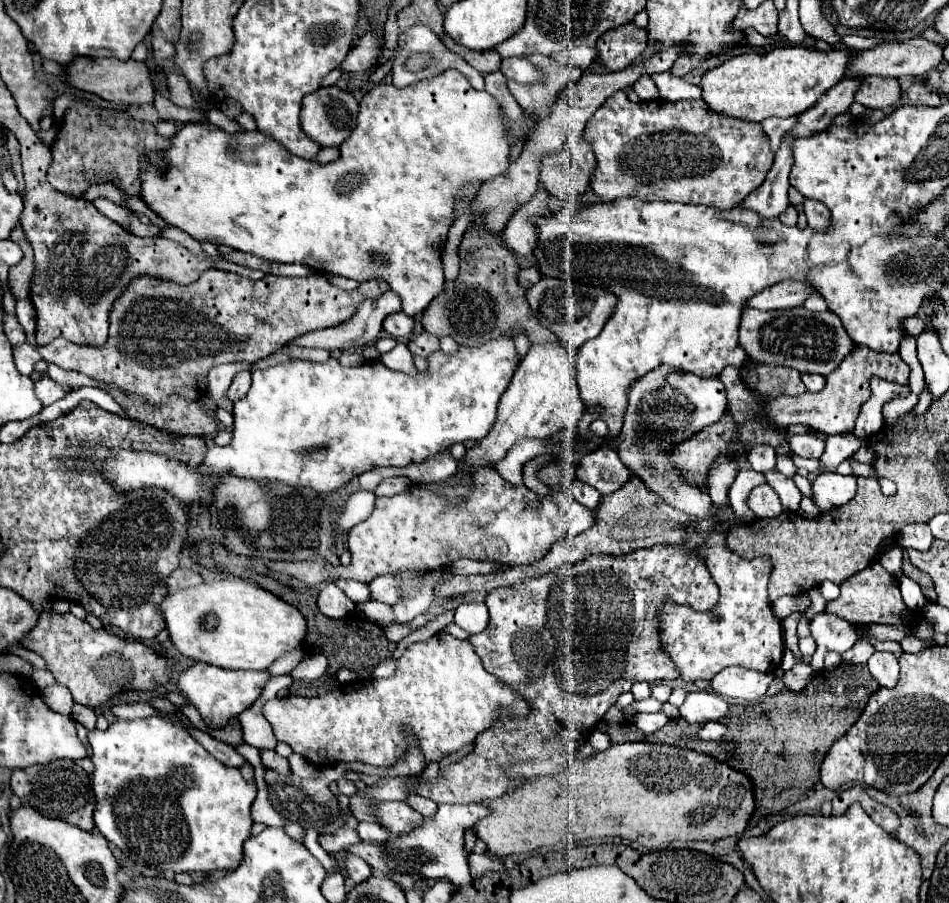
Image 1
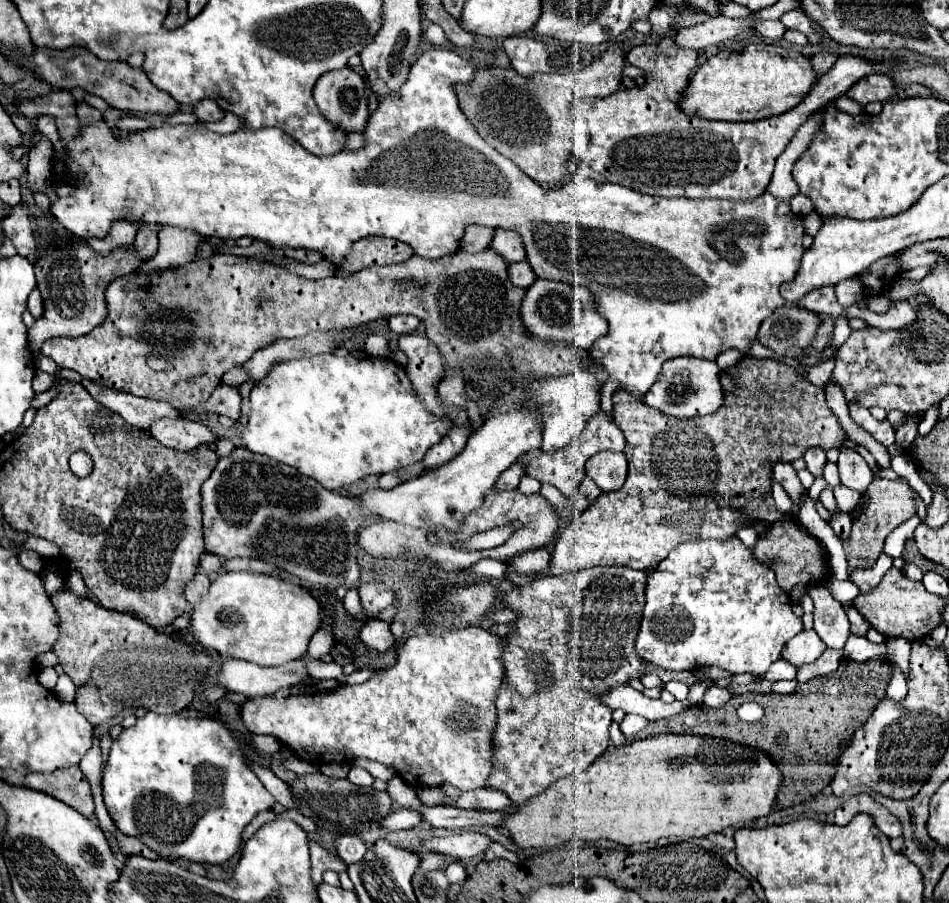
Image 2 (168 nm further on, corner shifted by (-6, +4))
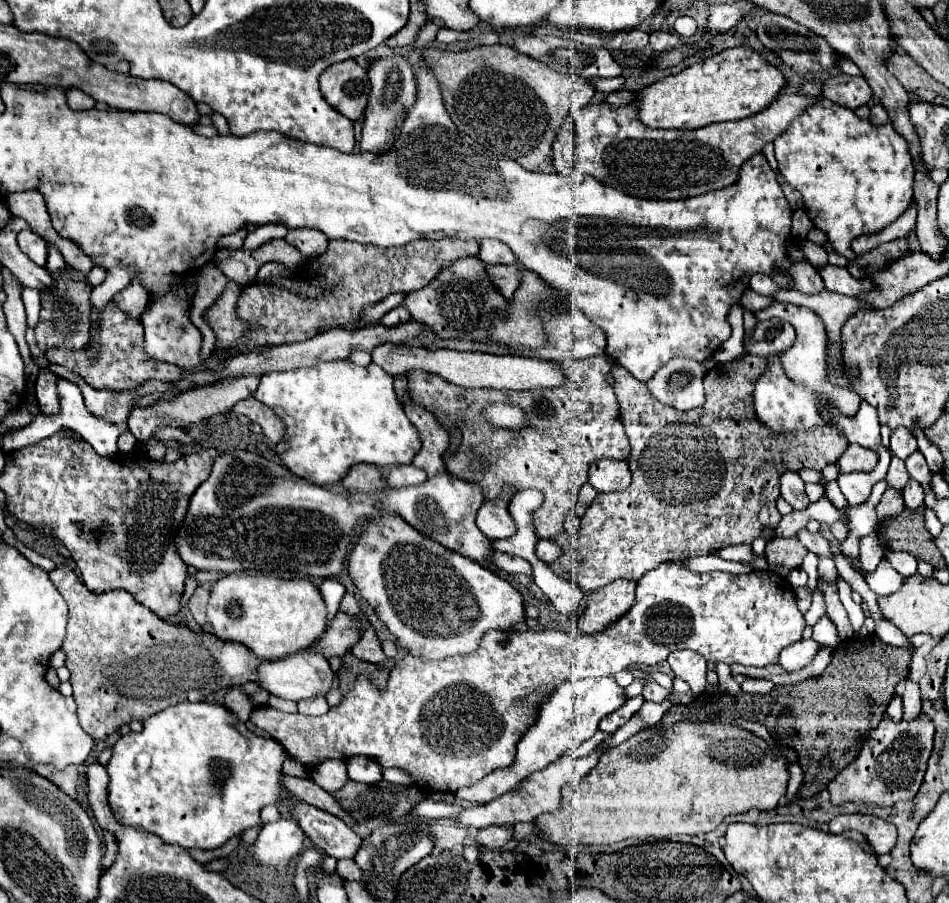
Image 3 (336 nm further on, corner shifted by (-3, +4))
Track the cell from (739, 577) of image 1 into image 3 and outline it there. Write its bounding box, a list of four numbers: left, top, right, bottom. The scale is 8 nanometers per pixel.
[249,561,805,793]

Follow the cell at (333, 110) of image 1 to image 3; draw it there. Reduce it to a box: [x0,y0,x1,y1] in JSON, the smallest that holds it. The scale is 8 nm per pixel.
[319,61,369,121]

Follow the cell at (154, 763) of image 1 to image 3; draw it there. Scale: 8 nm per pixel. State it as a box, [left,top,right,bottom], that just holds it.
[107,703,287,849]

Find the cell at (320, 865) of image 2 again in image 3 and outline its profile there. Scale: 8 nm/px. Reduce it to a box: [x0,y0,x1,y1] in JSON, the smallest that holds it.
[337,859,361,881]

